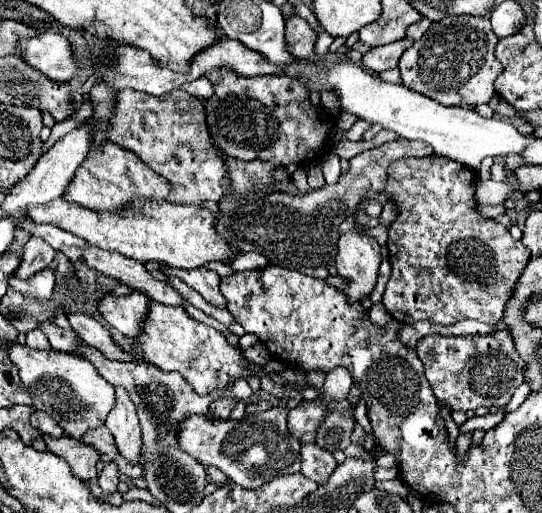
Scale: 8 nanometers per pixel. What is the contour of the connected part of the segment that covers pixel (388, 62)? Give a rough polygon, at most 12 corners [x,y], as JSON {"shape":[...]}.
{"shape":[[413,41],[375,47],[363,55],[363,65],[375,73],[397,67],[401,53]]}

